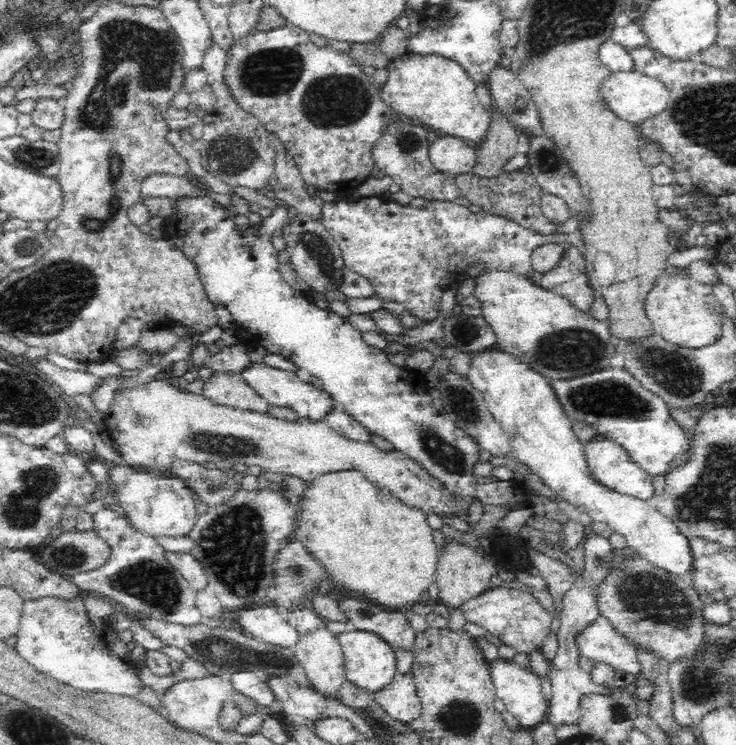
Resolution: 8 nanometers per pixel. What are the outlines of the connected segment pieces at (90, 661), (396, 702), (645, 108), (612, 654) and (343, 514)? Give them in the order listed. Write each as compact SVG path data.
M82 595L72 596L72 598L40 596L40 598L28 598L23 602L15 647L28 664L58 682L68 684L81 691L137 698L141 688L145 687L137 673L140 664L130 657L126 642L118 638L116 631L112 625L96 626L90 620Z
M396 673L390 684L376 691L375 701L392 718L409 723L421 714L421 700L412 674Z
M636 71L613 72L602 85L601 94L604 95L605 103L612 112L622 120L636 124L637 126L650 118L660 114L669 104L669 88L656 78L649 78Z
M602 615L576 634L574 643L580 654L592 661L607 661L620 674L629 678L640 674L641 665L636 656L636 649L626 643L626 639L617 632L615 626Z
M338 470L338 472L324 472L324 474L320 474L320 476L312 479L307 484L304 496L301 497L301 502L298 505L298 517L296 518L293 536L307 548L307 551L312 554L314 559L324 565L325 571L330 576L329 584L335 586L335 588L343 588L345 592L353 592L353 594L359 594L359 596L365 596L385 608L408 609L415 603L418 603L422 592L427 590L433 591L432 584L435 580L439 556L438 546L434 542L432 531L432 528L426 521L426 512L423 510L404 504L397 496L393 495L391 490L376 486L359 470Z

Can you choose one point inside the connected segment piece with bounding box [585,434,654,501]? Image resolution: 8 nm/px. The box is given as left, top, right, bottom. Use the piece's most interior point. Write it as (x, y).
(611, 465)

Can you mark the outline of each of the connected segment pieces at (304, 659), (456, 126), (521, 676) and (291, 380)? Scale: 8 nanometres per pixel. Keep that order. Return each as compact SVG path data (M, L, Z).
M326 623L300 635L293 649L313 688L326 698L337 698L336 690L346 679L344 653L337 636L328 631Z
M407 52L395 58L386 67L388 82L379 87L383 101L393 109L395 115L439 130L441 134L456 136L462 140L471 140L479 144L487 135L491 113L486 111L476 97L476 82L455 60L441 54L414 54Z
M498 658L491 661L489 665L495 684L495 695L505 703L506 711L514 717L516 727L528 728L528 726L536 726L547 720L550 703L542 694L541 676L536 675L529 668L518 667L513 660Z
M254 363L242 369L240 373L244 380L256 391L256 394L268 401L269 406L291 408L298 414L300 419L312 422L325 421L326 416L330 416L332 410L339 408L331 394L316 389L311 383L299 380L294 371L281 370L265 364Z

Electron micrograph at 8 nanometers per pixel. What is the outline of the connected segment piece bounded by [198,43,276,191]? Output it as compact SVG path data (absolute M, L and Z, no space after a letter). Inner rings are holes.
M210 43L201 68L206 71L207 84L212 86L216 102L212 112L206 112L203 118L204 130L198 145L201 165L209 174L230 186L258 191L275 174L276 149L268 143L266 127L253 114L240 108L239 102L234 98L230 85L226 83L226 63L227 54L220 45Z

